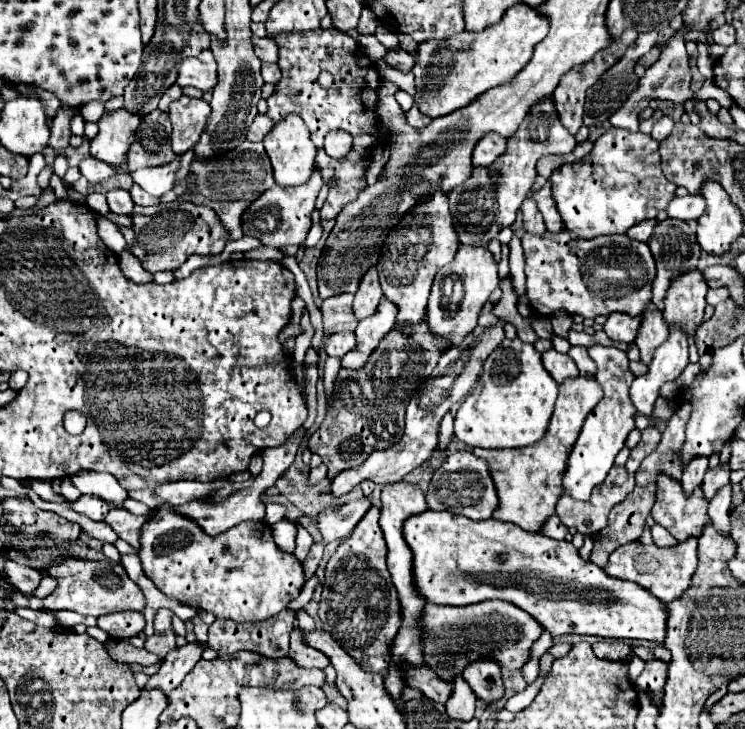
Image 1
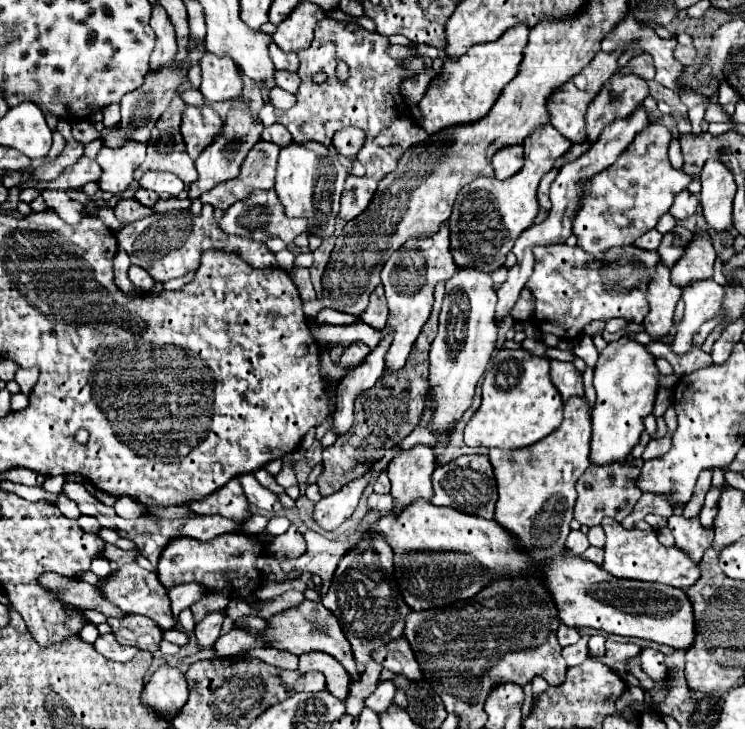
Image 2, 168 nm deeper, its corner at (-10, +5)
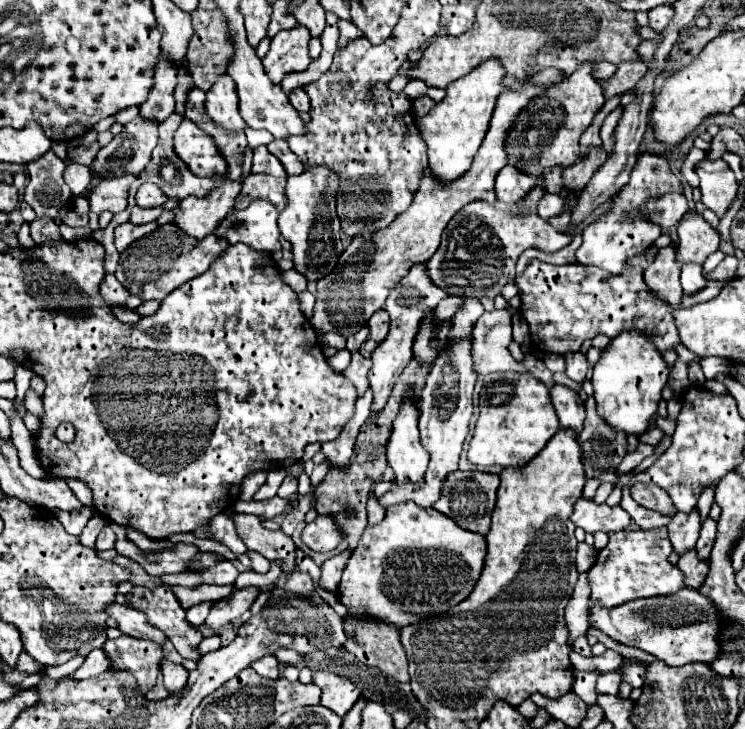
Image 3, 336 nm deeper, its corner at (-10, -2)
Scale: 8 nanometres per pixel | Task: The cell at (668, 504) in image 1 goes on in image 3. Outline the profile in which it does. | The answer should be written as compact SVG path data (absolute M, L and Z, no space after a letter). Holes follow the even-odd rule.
M694 548L690 552L686 552L686 556L680 556L678 560L678 568L684 572L686 576L686 586L688 588L700 588L702 580L708 574L708 564L706 560L698 560L698 554L694 552Z

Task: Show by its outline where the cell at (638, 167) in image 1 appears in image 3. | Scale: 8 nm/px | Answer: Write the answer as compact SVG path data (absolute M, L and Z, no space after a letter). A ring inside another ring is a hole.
M638 152L636 164L630 172L630 182L622 186L610 200L610 210L604 212L598 220L588 224L582 230L582 246L576 250L576 258L580 264L592 264L608 270L610 274L622 272L624 264L654 244L654 240L662 234L658 224L650 224L644 214L644 206L650 200L662 198L666 192L684 192L680 180L670 170L670 164L664 156L652 152Z

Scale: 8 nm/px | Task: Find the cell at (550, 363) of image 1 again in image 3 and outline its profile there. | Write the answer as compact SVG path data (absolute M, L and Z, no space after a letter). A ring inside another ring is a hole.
M562 384L550 386L550 396L552 396L552 404L556 408L556 414L560 418L560 426L562 428L574 428L580 432L582 422L586 418L584 404L582 404L580 396Z

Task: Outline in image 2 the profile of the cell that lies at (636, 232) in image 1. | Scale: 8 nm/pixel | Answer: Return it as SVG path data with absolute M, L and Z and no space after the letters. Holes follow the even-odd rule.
M650 229L650 233L644 233L642 237L638 237L638 241L634 241L634 245L648 249L648 251L656 251L660 241L662 241L662 233L658 233L656 229Z

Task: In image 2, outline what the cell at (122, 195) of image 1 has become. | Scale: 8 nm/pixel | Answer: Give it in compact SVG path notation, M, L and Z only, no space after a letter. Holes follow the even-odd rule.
M118 199L116 207L114 207L114 215L122 223L120 229L126 227L126 225L130 225L130 223L134 223L134 221L140 221L140 219L152 215L152 213L154 211L150 207L140 205L136 199Z

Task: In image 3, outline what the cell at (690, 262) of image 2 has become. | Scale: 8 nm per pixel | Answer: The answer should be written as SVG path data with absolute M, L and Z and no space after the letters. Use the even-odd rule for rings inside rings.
M688 214L678 226L678 264L704 264L718 250L718 240L718 232L700 214Z

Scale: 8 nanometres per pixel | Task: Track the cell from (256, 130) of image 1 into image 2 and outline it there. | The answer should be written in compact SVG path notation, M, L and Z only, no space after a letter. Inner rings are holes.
M276 123L270 125L270 127L266 127L266 129L262 131L262 137L264 137L264 141L276 143L276 145L280 145L280 147L286 147L286 145L292 143L290 133L288 133L282 125L276 125Z

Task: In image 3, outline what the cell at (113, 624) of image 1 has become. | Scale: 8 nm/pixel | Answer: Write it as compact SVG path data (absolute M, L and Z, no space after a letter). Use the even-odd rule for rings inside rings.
M122 634L116 640L106 640L104 650L112 660L112 668L128 670L136 676L142 694L154 686L162 662L162 648L156 642Z

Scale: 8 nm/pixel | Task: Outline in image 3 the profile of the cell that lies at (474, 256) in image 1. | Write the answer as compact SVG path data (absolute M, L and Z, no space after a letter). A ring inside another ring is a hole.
M464 296L462 302L464 302L462 308L452 316L454 324L450 326L450 336L446 340L446 348L442 348L442 352L438 352L438 360L434 360L434 366L426 380L426 388L422 390L422 396L420 396L420 440L424 442L424 446L430 454L430 464L428 464L428 470L424 476L426 486L420 488L420 486L412 486L412 484L410 486L394 484L394 488L390 492L386 492L382 498L378 498L380 506L384 506L384 508L402 504L408 500L412 500L424 508L432 506L440 496L440 488L442 488L446 474L458 470L462 442L468 436L468 424L474 414L472 392L474 392L474 384L478 380L478 374L474 372L472 352L470 352L472 330L474 330L476 320L484 314L484 308L478 298Z

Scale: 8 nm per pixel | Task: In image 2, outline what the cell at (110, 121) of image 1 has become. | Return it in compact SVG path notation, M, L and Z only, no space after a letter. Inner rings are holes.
M122 145L122 149L102 147L96 157L102 169L98 189L120 197L132 183L132 173L144 161L144 157L146 145Z

